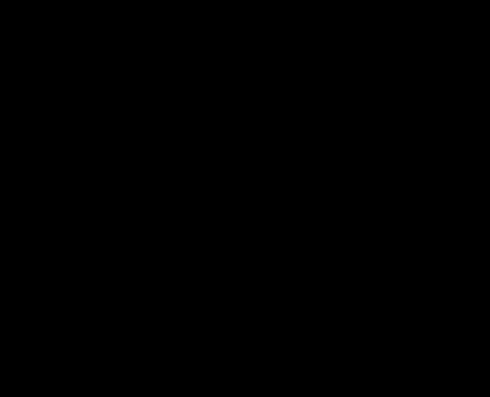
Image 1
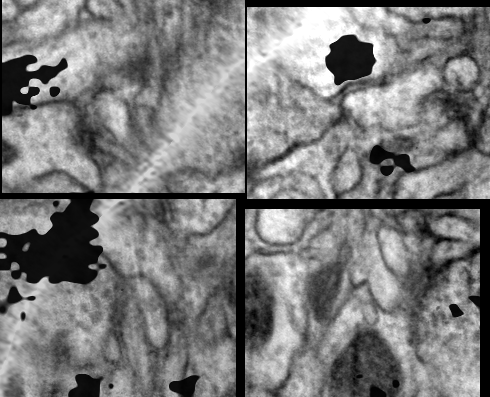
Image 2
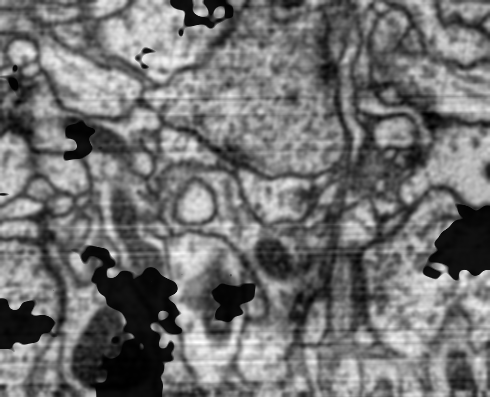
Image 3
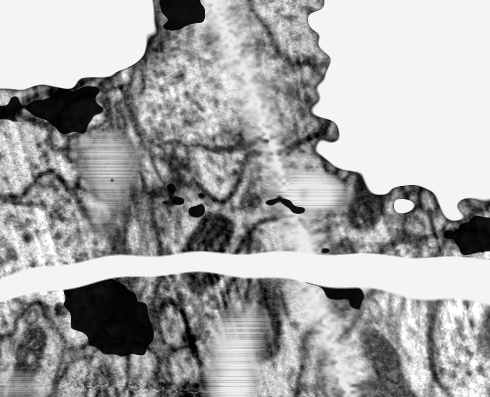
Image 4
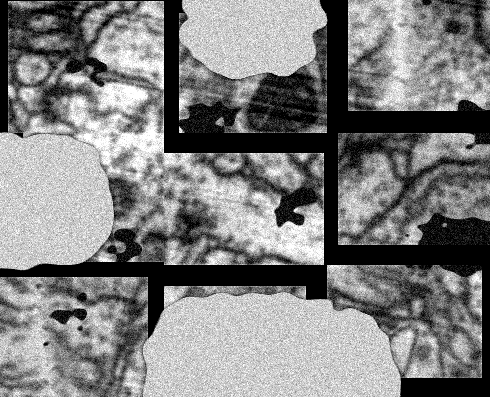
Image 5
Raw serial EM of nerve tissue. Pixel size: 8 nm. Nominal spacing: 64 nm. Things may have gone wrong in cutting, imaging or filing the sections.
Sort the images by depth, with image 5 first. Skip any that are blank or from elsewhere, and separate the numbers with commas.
5, 2, 3, 4

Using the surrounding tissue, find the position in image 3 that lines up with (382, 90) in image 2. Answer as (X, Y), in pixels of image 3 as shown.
(101, 73)

